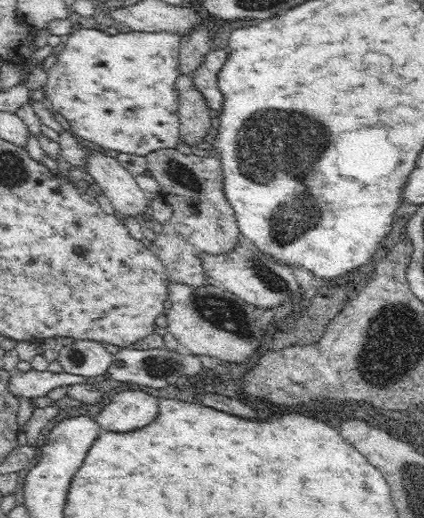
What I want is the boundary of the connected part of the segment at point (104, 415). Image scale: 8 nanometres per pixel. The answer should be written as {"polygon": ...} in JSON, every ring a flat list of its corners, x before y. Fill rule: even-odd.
{"polygon":[[143,390,115,393,106,401,94,420,103,431,129,432,156,420,159,399]]}

